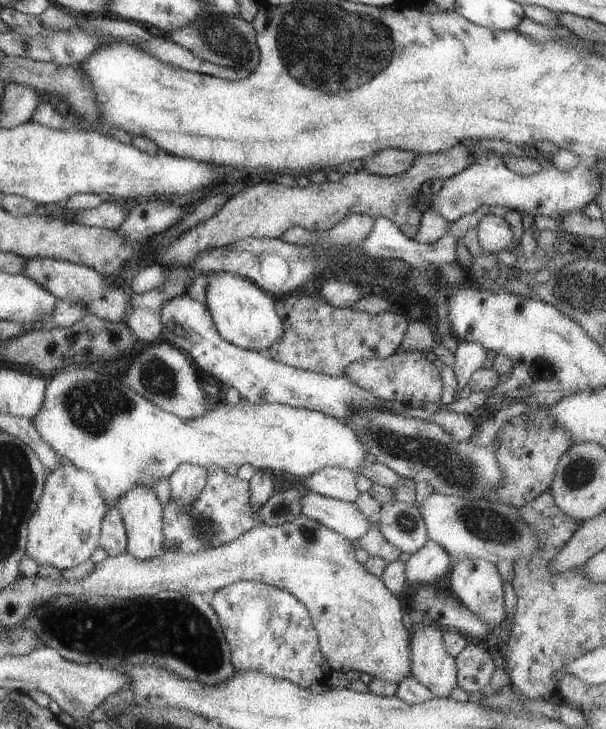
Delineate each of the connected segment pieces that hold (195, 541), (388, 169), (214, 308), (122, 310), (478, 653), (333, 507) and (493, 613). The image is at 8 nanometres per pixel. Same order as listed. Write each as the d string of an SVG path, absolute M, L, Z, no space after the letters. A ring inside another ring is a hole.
M219 465L211 466L207 472L207 484L197 502L184 507L172 501L163 508L163 529L165 535L165 551L181 551L190 553L205 547L214 547L239 538L244 532L260 522L255 520L257 511L249 506L250 482L230 476ZM173 542L179 544L178 549L170 548Z
M387 149L365 160L364 171L384 177L400 175L408 171L416 155L414 152Z
M216 273L209 279L206 306L223 340L250 351L266 351L282 336L284 326L276 311L277 298L249 279L231 273Z
M37 257L27 260L24 275L43 285L46 290L57 298L81 303L88 313L106 322L123 322L129 310L128 306L132 295L128 295L124 289L113 287L108 282L108 277L91 267L70 263L69 261Z
M469 642L456 656L455 662L458 668L458 687L468 693L484 693L489 690L497 667L484 645Z
M306 488L300 498L301 514L346 536L350 541L361 538L372 524L355 503L317 494Z
M483 559L458 561L450 574L450 591L457 601L492 626L500 626L504 618L504 588L497 566Z

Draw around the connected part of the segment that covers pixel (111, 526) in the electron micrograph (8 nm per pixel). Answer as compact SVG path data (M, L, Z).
M114 506L109 509L109 512L104 516L101 525L100 547L108 552L110 557L117 556L127 552L127 531L124 525L124 520L119 509Z

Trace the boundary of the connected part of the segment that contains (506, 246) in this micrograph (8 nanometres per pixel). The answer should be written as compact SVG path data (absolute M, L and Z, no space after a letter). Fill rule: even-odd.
M492 213L486 214L480 220L477 229L477 238L486 252L496 254L499 251L512 252L519 246L519 243L514 240L512 226L505 218L500 218Z

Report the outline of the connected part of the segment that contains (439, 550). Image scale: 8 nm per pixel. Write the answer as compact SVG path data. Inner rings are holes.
M429 540L406 562L405 590L413 593L420 588L436 585L447 572L449 564L450 556L446 550Z

